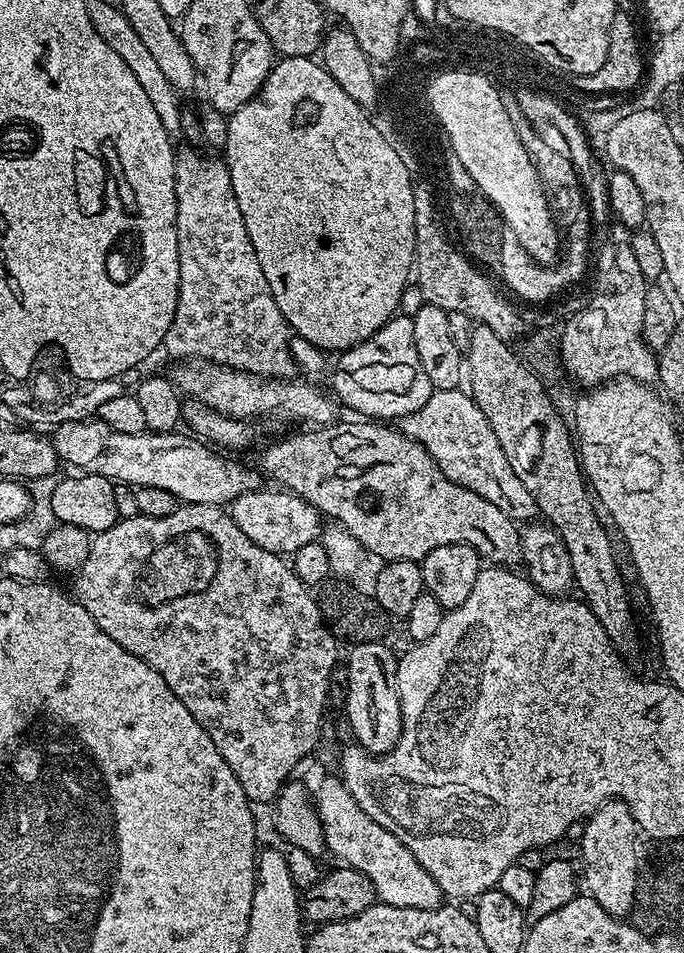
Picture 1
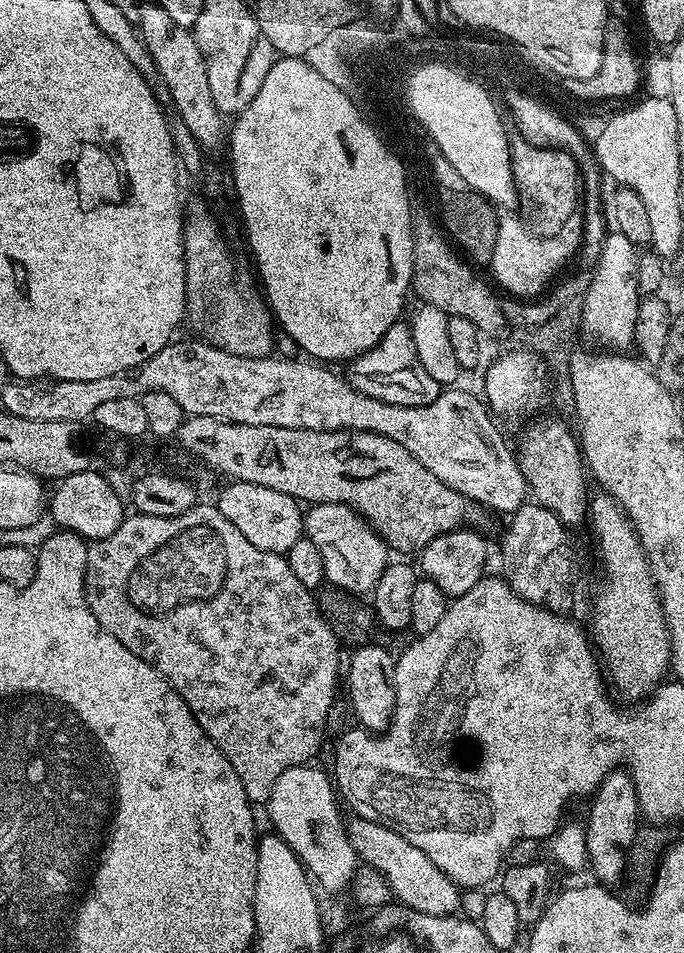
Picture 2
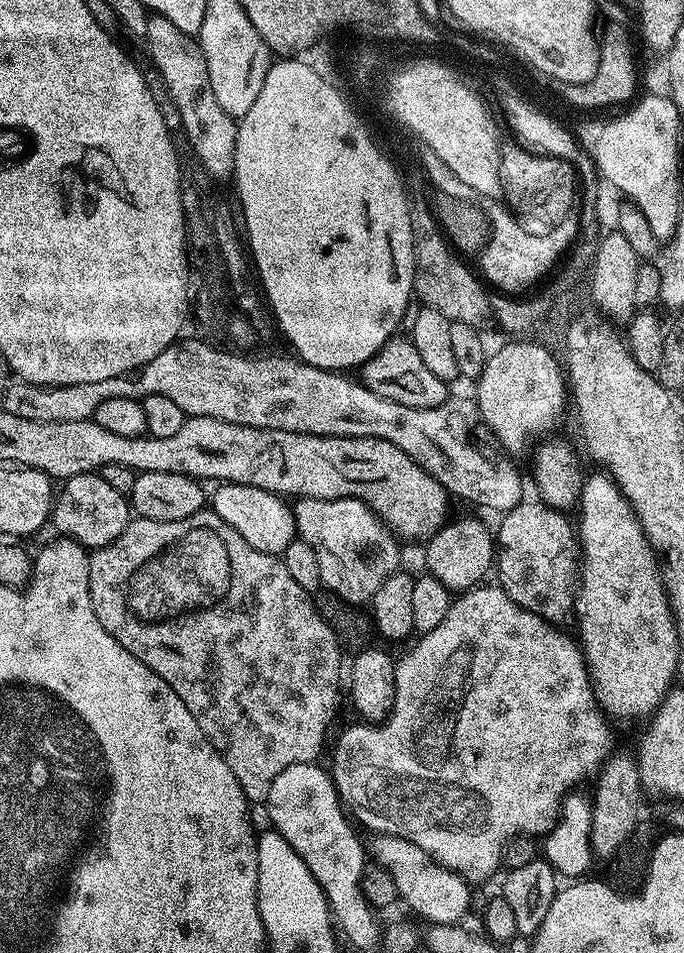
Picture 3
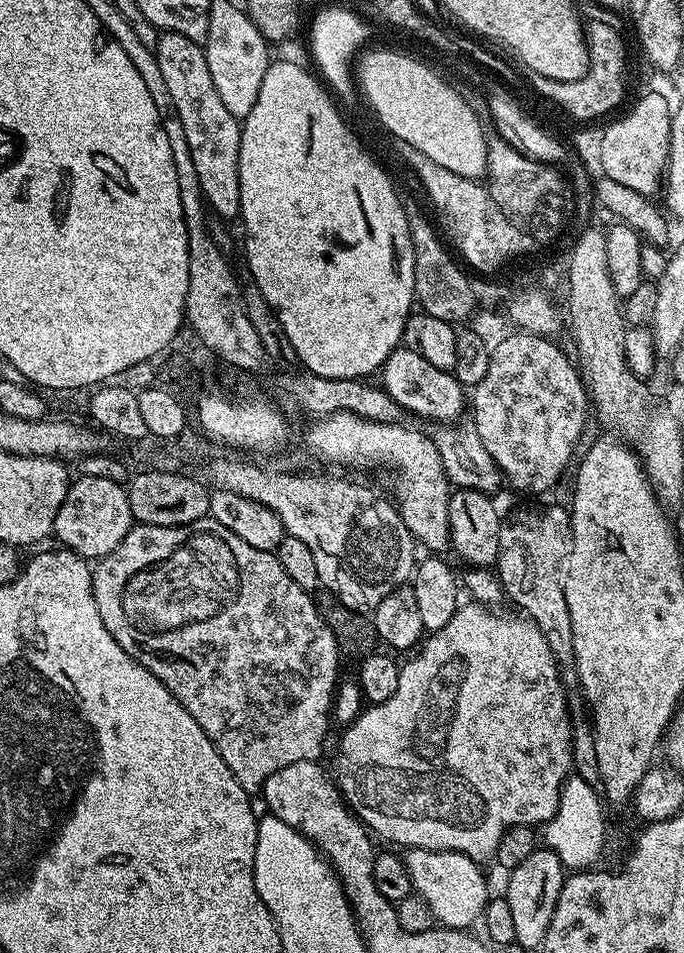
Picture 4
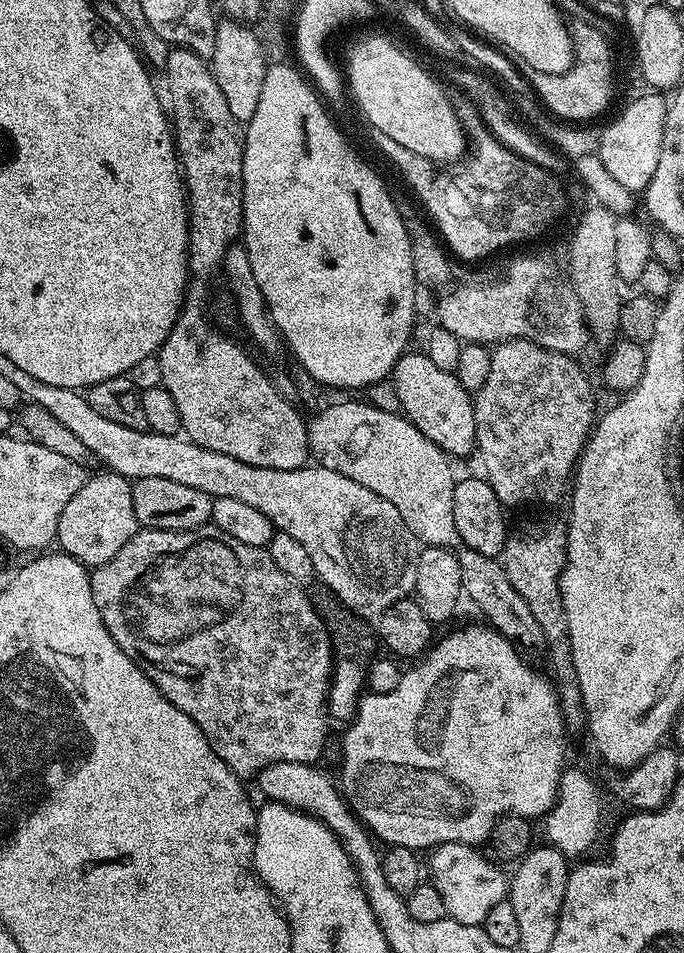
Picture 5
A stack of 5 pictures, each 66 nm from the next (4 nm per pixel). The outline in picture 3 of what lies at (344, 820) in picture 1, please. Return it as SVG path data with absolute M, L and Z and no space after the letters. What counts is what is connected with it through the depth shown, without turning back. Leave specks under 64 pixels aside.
M373 835L370 840L370 856L373 861L382 866L386 866L390 870L390 874L394 874L394 882L400 891L400 900L408 903L422 919L428 920L429 925L434 924L460 924L463 916L468 912L468 903L472 900L472 892L469 881L465 880L461 873L456 872L453 868L439 864L433 856L426 854L426 850L422 850L418 846L414 846L414 842L406 842L406 838L398 838L397 836Z

